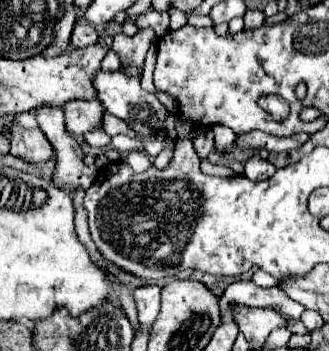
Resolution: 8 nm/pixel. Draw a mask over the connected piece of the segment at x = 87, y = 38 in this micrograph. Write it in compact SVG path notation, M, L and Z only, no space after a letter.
M76 23L70 43L74 49L84 49L88 45L94 45L98 43L98 31L90 23Z

